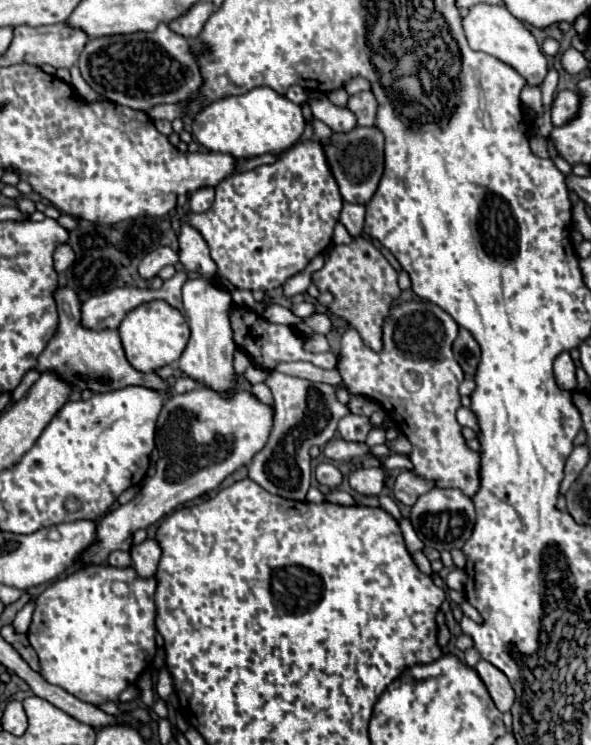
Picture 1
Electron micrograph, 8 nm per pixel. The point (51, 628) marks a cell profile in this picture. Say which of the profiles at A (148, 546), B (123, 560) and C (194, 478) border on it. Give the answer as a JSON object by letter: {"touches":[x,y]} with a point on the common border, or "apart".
{"A":{"touches":[139,575]},"B":{"touches":[117,567]},"C":{"touches":[95,564]}}

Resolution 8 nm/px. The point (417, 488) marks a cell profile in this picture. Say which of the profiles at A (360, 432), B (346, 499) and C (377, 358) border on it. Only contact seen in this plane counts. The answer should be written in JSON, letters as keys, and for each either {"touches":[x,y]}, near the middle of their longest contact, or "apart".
{"A":"apart","B":"apart","C":{"touches":[424,478]}}

